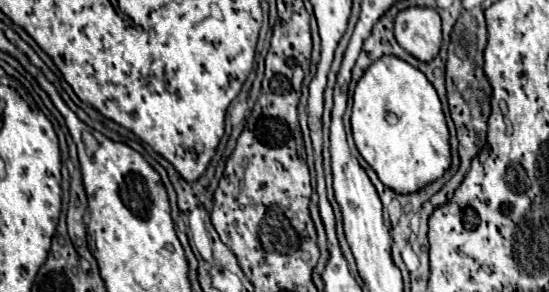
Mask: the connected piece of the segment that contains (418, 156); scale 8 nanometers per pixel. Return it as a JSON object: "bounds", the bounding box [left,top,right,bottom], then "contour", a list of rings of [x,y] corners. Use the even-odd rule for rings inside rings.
{"bounds":[352,55,450,193],"contour":[[[396,55],[380,57],[360,77],[354,91],[352,135],[380,181],[400,193],[436,181],[450,167],[448,127],[438,93],[420,69]],[[388,113],[398,117],[394,125],[386,121]]]}

